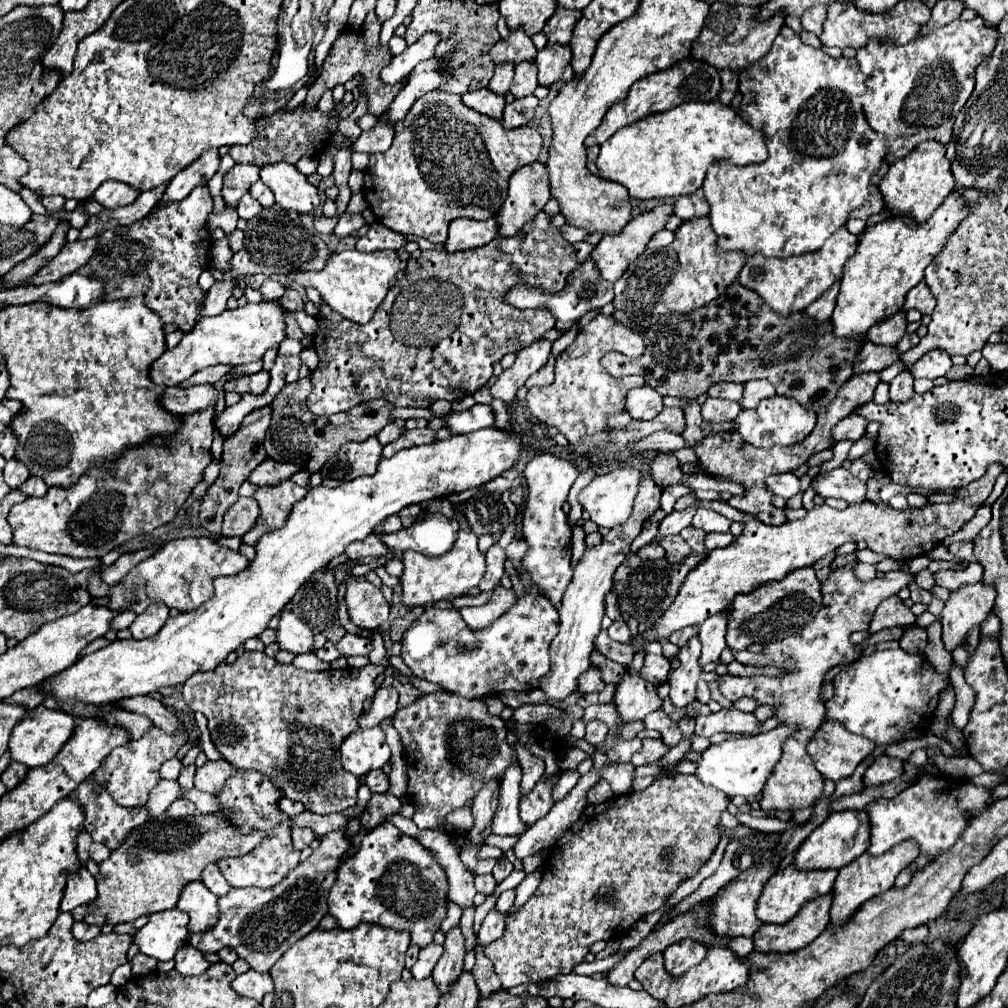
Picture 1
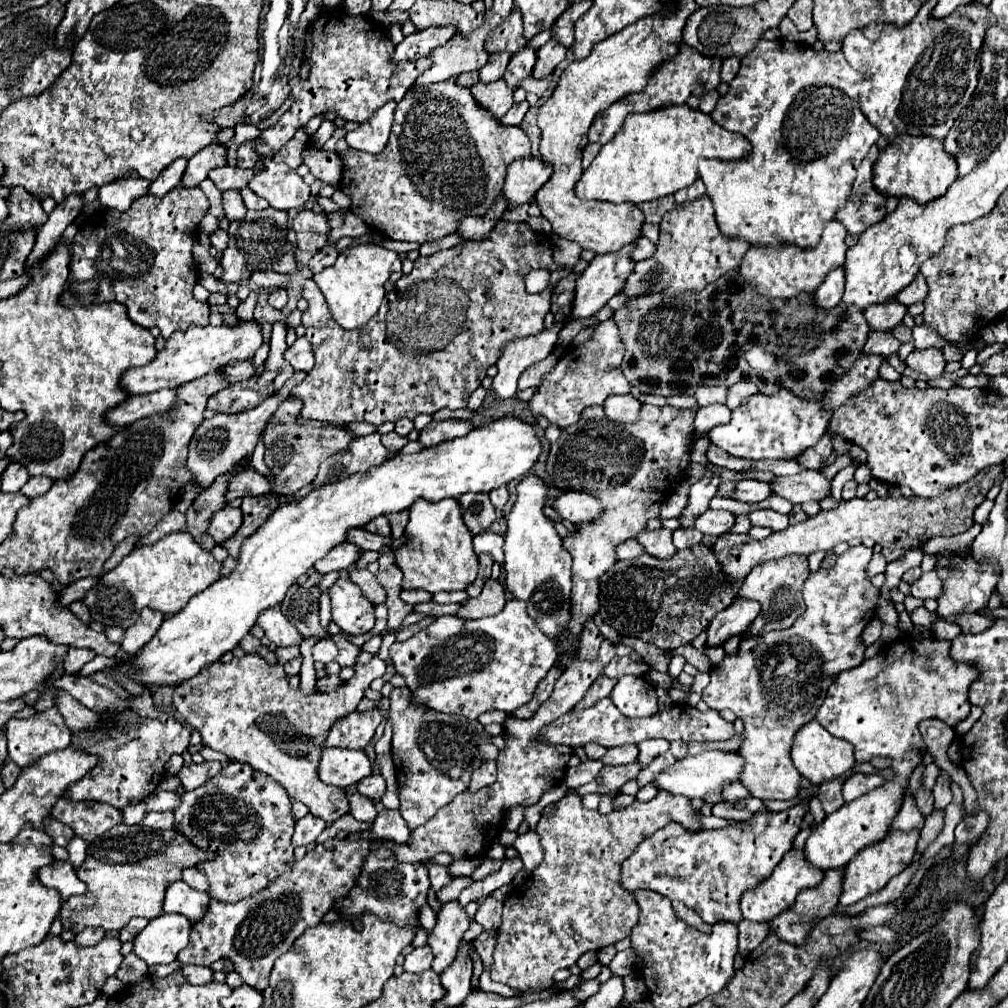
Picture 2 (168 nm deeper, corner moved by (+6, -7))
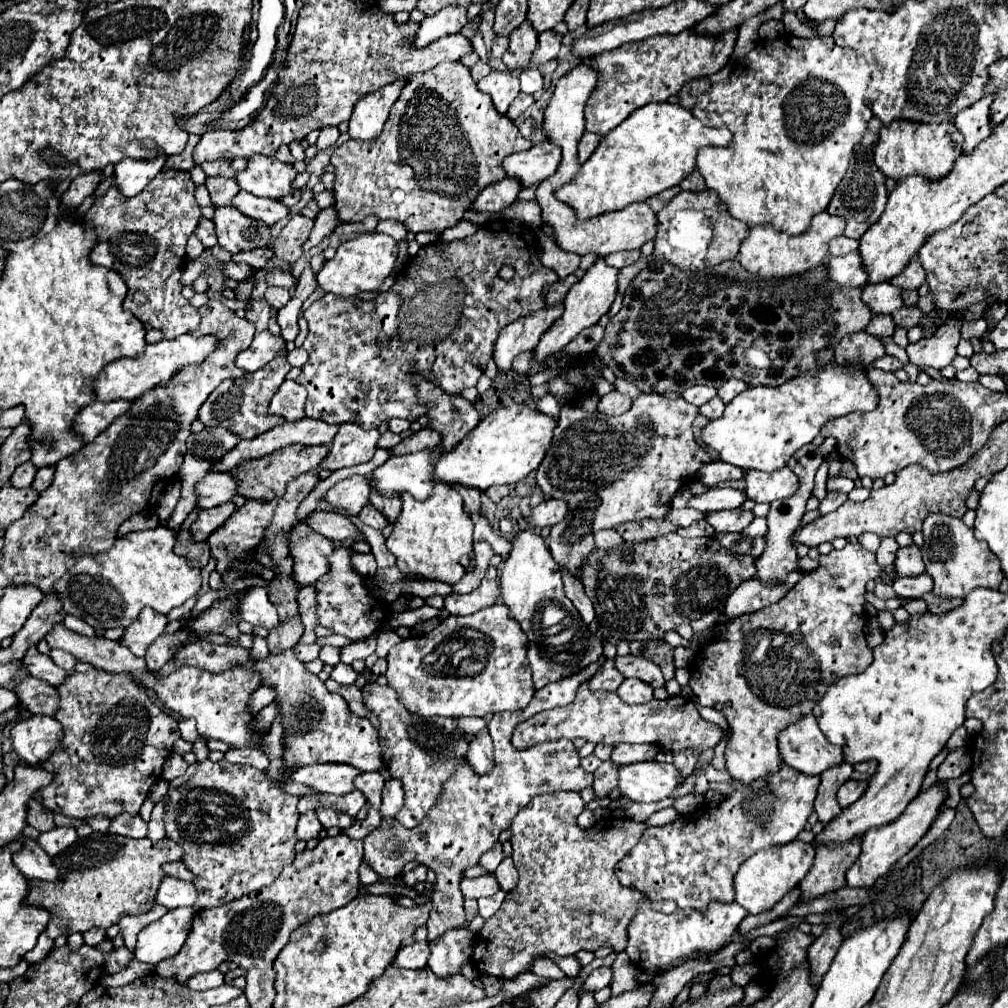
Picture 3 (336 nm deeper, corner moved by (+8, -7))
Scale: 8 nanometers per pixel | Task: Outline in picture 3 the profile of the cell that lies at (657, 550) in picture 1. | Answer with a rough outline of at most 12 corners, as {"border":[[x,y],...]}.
{"border":[[616,530],[596,532],[596,546],[612,550],[624,542]]}

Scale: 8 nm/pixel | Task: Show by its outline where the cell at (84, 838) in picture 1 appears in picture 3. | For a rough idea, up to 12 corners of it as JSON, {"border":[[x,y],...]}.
{"border":[[36,800],[28,808],[28,824],[40,832],[54,830],[54,814]]}

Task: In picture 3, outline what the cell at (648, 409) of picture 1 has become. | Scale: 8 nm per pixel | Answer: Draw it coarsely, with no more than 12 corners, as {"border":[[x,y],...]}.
{"border":[[618,390],[600,398],[598,412],[620,416],[632,400]]}

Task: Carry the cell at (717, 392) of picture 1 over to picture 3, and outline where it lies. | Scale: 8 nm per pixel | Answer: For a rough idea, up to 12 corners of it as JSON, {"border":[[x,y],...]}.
{"border":[[692,386],[682,398],[702,406],[716,396],[714,386]]}

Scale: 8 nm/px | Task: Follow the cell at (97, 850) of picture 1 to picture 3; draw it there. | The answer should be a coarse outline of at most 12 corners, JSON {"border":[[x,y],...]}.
{"border":[[74,828],[42,832],[38,844],[56,856],[64,852],[78,834]]}

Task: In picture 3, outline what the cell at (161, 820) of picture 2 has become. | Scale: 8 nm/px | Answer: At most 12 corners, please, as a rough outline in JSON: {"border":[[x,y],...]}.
{"border":[[120,814],[110,832],[144,838],[148,824],[140,814]]}

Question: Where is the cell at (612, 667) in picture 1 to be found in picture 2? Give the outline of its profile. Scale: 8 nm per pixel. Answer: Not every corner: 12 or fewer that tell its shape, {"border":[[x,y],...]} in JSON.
{"border":[[592,618],[584,622],[578,660],[596,658],[604,638]]}

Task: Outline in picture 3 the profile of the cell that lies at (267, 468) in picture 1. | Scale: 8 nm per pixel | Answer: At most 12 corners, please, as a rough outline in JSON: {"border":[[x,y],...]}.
{"border":[[210,472],[196,484],[198,506],[214,508],[238,494],[230,472]]}

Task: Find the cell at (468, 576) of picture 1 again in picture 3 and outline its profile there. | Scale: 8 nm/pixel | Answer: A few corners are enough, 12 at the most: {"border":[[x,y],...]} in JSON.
{"border":[[452,486],[402,494],[388,550],[414,578],[456,584],[474,524]]}

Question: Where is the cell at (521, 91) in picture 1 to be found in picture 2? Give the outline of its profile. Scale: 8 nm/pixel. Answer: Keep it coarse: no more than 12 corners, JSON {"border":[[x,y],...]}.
{"border":[[528,42],[512,54],[504,72],[508,86],[518,88],[532,74],[536,50]]}

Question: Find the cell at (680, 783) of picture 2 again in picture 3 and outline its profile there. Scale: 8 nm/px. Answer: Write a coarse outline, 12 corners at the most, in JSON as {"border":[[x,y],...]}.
{"border":[[656,760],[620,766],[618,790],[658,802],[680,786],[680,770]]}

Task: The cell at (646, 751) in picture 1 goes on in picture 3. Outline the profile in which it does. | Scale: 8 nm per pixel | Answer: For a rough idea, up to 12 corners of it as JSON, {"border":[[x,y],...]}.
{"border":[[606,760],[594,772],[598,798],[616,788],[618,766]]}

